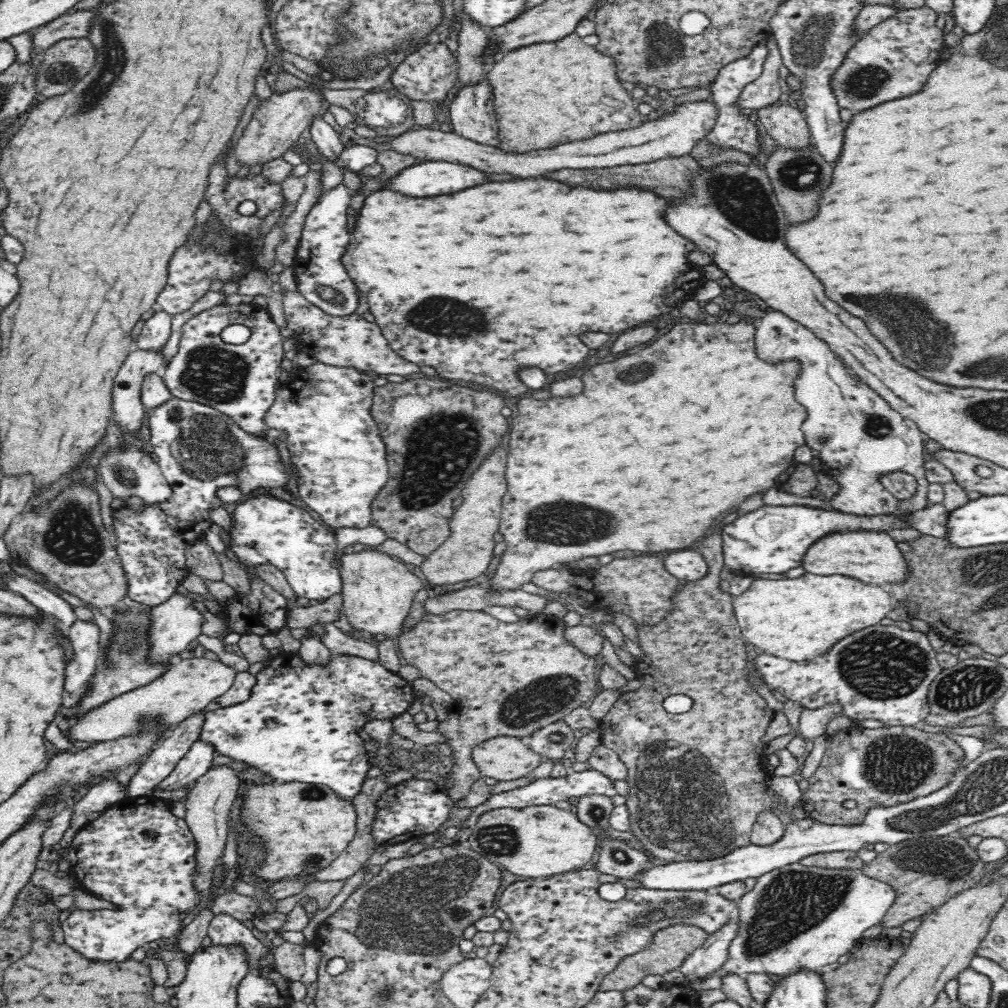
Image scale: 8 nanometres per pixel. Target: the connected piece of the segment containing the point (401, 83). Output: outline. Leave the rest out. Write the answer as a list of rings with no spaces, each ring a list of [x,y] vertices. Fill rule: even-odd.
[[[444,40],[428,42],[420,45],[417,52],[406,56],[388,79],[393,87],[406,94],[412,102],[428,102],[441,105],[447,100],[450,90],[454,90],[457,81],[457,57],[455,57]]]

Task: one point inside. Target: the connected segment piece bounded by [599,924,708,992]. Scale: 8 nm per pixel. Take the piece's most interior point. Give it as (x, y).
(669, 948)

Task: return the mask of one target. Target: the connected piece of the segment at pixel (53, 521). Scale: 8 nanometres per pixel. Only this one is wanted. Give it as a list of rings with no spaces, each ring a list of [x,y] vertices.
[[[72,484],[36,514],[19,514],[3,540],[14,562],[32,568],[94,607],[108,610],[127,596],[130,585],[115,541],[103,528],[98,494],[84,484]]]

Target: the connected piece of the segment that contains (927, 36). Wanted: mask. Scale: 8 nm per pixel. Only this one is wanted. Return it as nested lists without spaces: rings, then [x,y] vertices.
[[[927,6],[910,8],[910,10],[902,9],[894,16],[869,29],[862,40],[854,44],[854,48],[848,52],[848,56],[842,66],[838,68],[838,72],[832,76],[831,85],[840,109],[846,108],[856,114],[866,111],[872,106],[878,106],[882,102],[920,92],[924,88],[930,72],[934,72],[936,66],[940,64],[942,51],[945,48],[942,38],[945,33],[936,26],[937,17],[938,12]]]

